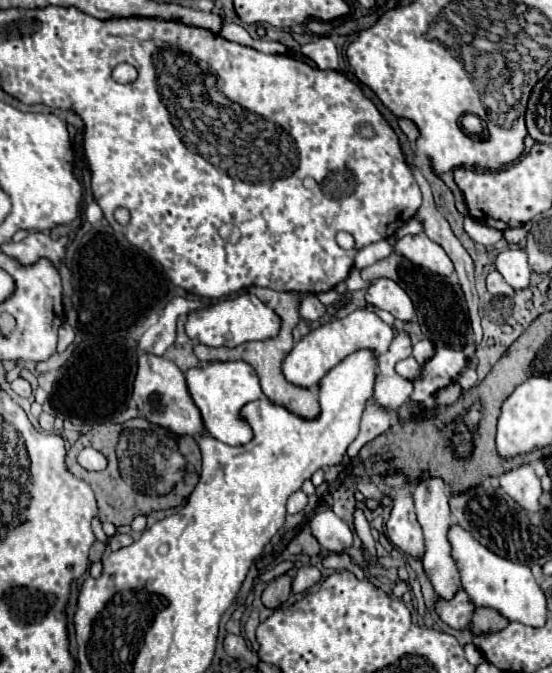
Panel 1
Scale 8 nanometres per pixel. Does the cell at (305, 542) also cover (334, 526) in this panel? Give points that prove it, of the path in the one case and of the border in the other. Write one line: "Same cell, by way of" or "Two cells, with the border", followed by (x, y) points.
Two cells, with the border (306, 526), (314, 534), (314, 537), (316, 537), (316, 539), (320, 542), (321, 550), (323, 552)

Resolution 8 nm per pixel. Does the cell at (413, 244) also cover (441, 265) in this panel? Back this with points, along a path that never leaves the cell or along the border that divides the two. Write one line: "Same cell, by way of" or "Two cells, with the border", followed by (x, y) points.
Same cell, by way of (429, 247)

